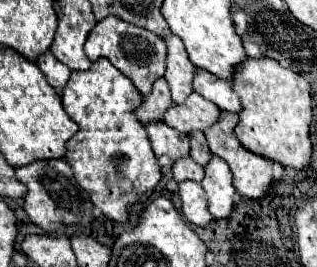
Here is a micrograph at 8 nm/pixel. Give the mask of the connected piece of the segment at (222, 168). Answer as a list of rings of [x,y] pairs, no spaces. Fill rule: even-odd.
[[[211,155],[209,163],[205,165],[205,177],[201,181],[201,187],[207,193],[209,213],[217,219],[229,217],[229,213],[237,201],[237,193],[231,183],[229,165],[221,157]]]

